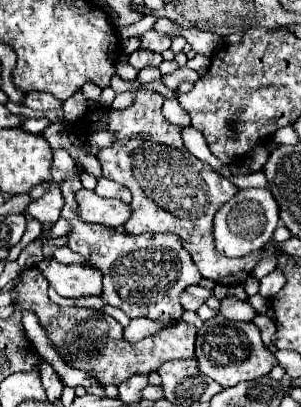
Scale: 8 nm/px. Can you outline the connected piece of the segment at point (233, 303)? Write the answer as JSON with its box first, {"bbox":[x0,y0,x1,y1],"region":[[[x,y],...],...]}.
{"bbox":[219,295,257,321],"region":[[[229,295],[221,301],[219,313],[231,321],[253,321],[253,317],[257,315],[257,311],[247,301],[237,299],[235,295]]]}

